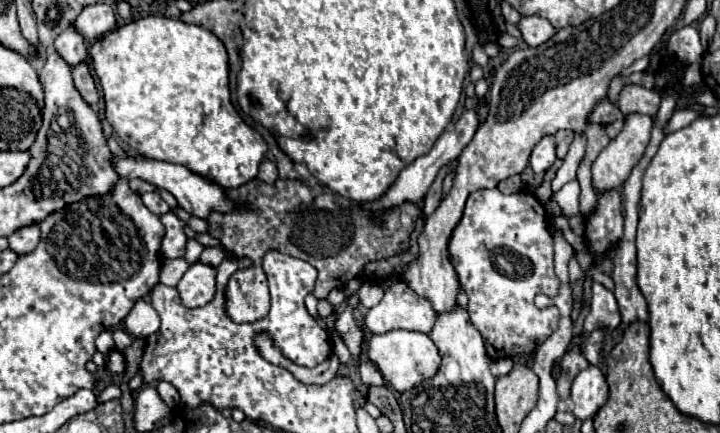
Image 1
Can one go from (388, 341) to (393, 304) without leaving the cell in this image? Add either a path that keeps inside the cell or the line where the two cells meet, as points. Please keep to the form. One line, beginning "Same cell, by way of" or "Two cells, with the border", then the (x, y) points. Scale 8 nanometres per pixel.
Two cells, with the border (369, 334), (382, 334), (383, 332), (388, 332), (389, 330), (403, 329), (422, 332), (423, 334), (429, 335)

